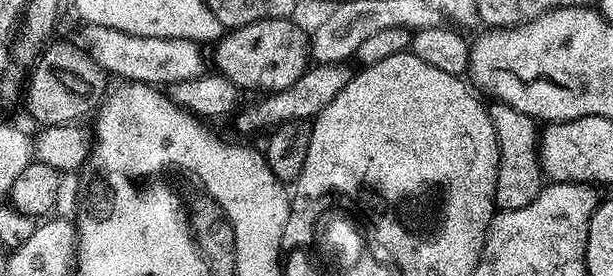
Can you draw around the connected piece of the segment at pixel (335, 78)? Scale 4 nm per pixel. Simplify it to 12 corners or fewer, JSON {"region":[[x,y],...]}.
{"region":[[314,65],[289,88],[236,113],[247,134],[315,118],[349,83],[346,65]]}

